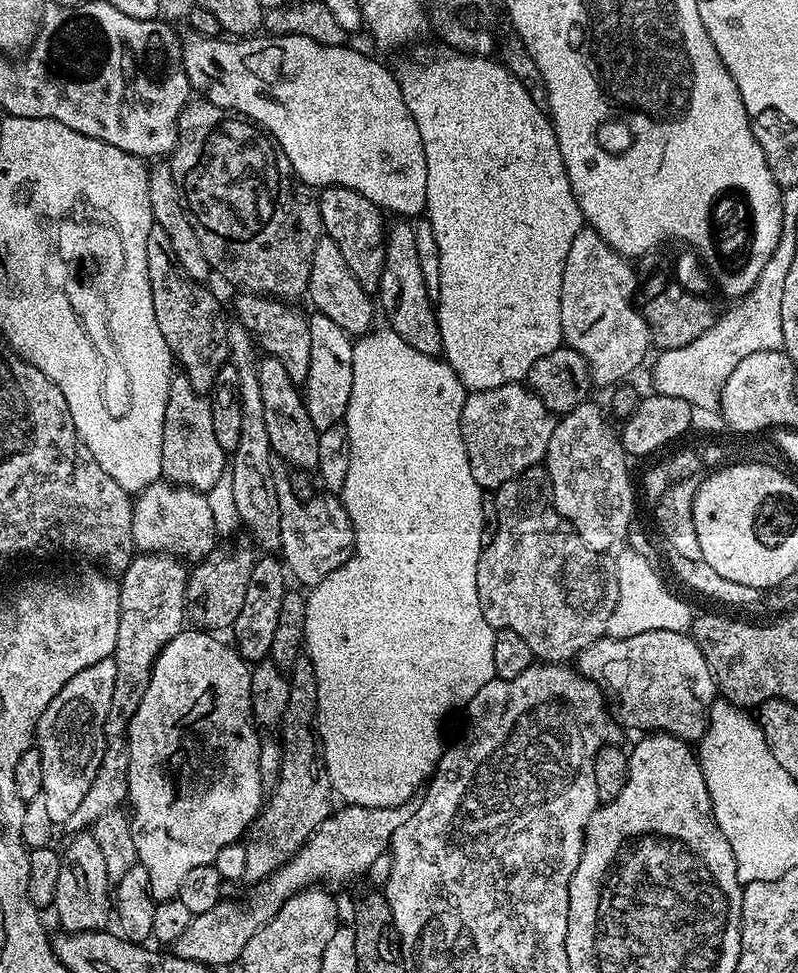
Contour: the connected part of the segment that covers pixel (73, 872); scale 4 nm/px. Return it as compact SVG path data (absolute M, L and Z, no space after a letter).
M91 831L75 833L60 858L58 890L54 913L60 919L60 928L65 932L98 932L109 927L114 916L114 896L110 891L110 881L106 874L106 862L102 859L102 849L92 837Z

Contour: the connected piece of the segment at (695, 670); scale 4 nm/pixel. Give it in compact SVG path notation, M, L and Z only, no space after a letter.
M646 630L646 634L634 634L630 638L614 638L606 634L602 639L586 646L586 650L575 657L574 664L580 675L600 685L614 704L616 699L616 704L620 707L619 719L625 725L628 723L636 728L644 728L640 730L659 730L689 742L699 741L708 729L708 717L717 699L715 696L718 696L718 685L712 667L688 632Z

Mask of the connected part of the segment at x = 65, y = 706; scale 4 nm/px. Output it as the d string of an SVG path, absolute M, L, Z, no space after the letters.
M109 658L76 672L62 690L46 706L36 724L35 747L42 754L42 786L46 810L53 825L67 825L70 814L78 810L90 782L94 782L104 753L106 714L110 714L110 698L114 698L116 661Z

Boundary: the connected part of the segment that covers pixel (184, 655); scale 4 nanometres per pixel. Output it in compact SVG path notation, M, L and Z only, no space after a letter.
M186 628L168 642L156 657L151 680L128 727L130 770L128 771L127 803L132 804L132 812L130 811L132 837L136 847L137 861L142 866L146 866L146 874L150 874L150 890L154 894L179 893L182 878L186 878L186 874L190 874L194 866L213 863L217 859L215 856L223 848L230 847L240 835L241 839L251 829L256 817L260 815L262 801L266 796L266 788L264 792L264 784L260 781L260 736L256 733L257 721L252 714L252 668L249 661L243 660L231 643L223 644L220 638L219 635L201 629Z

